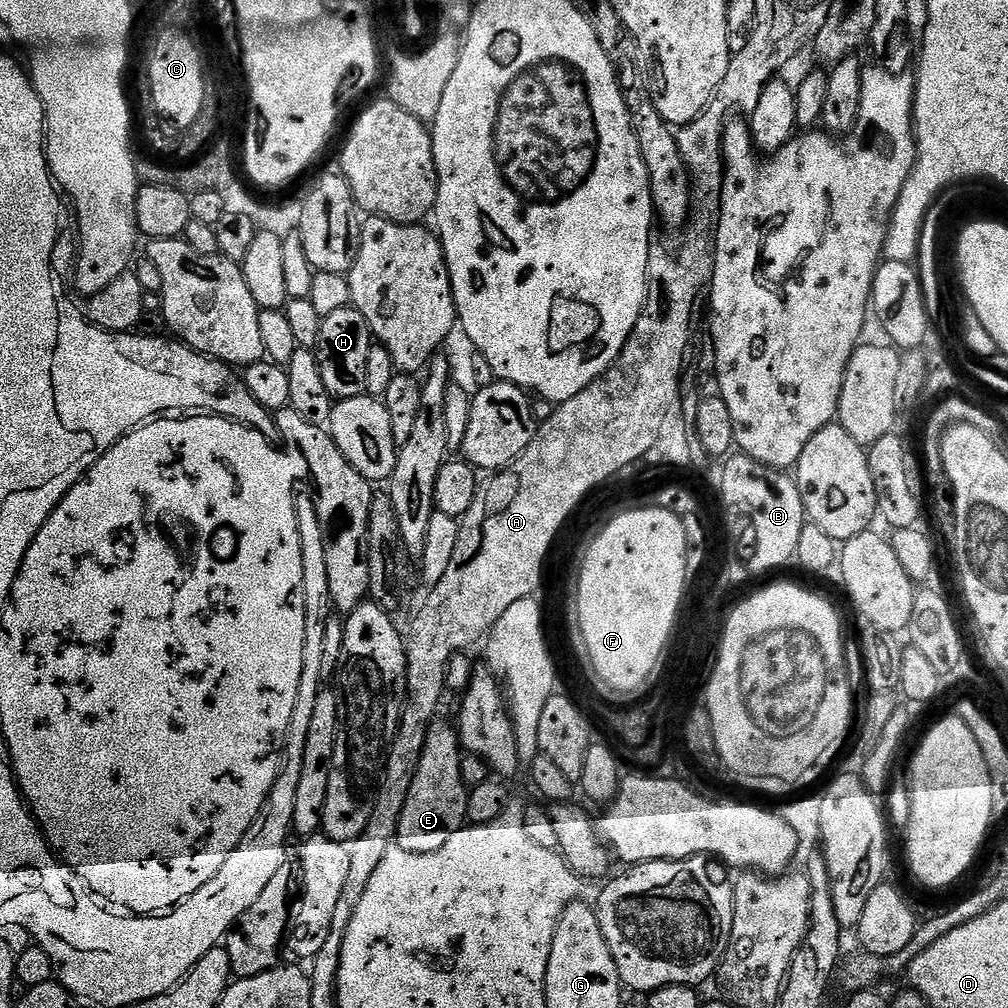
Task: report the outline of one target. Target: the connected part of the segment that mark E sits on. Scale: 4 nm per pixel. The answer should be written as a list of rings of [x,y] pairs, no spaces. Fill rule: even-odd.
[[[436,722],[429,727],[428,737],[424,743],[424,753],[420,756],[418,770],[414,774],[414,782],[410,786],[410,794],[406,798],[406,806],[402,806],[402,818],[398,822],[395,843],[402,850],[410,850],[414,854],[426,854],[446,846],[452,835],[459,828],[465,827],[468,819],[468,793],[470,791],[462,778],[460,761],[462,745],[455,727]]]

